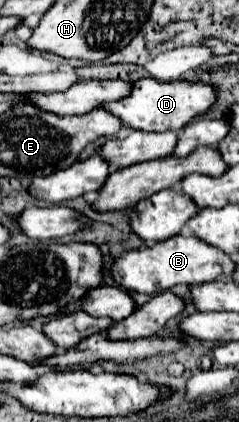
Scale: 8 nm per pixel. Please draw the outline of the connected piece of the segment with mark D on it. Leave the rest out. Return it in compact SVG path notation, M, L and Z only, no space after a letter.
M154 77L138 79L132 83L132 91L128 97L122 97L112 103L102 103L100 107L114 117L120 119L122 127L138 129L138 131L180 131L186 123L190 123L198 113L206 111L214 103L214 89L206 83L196 85L180 85L178 81L162 83Z

